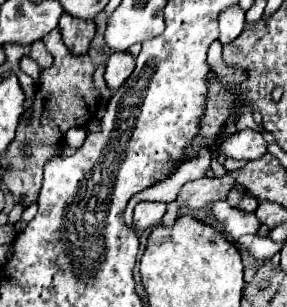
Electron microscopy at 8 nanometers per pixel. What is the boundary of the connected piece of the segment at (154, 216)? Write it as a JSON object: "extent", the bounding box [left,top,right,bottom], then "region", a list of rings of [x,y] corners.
{"extent":[134,202,166,230],"region":[[[140,202],[134,208],[134,224],[138,230],[158,226],[164,212],[166,212],[166,204],[162,202]]]}

